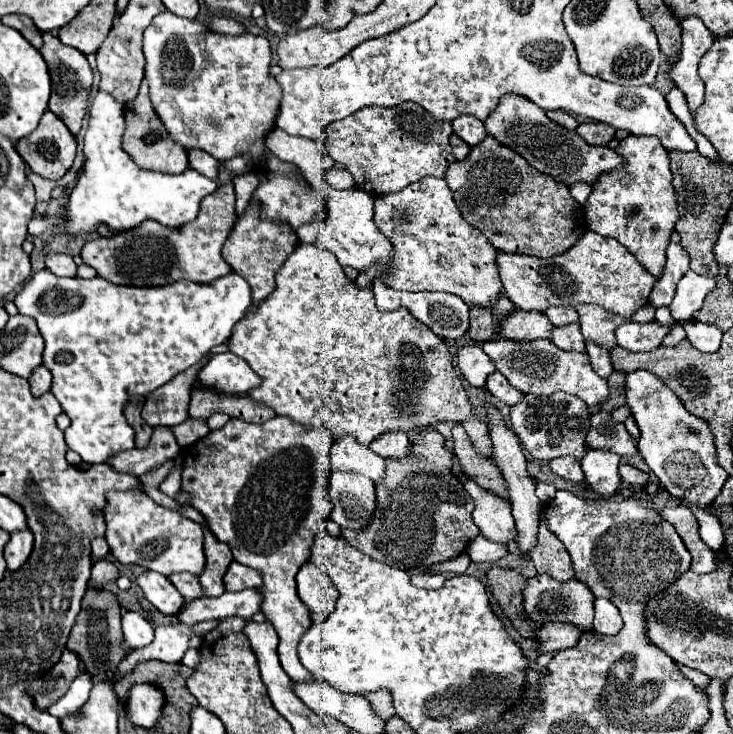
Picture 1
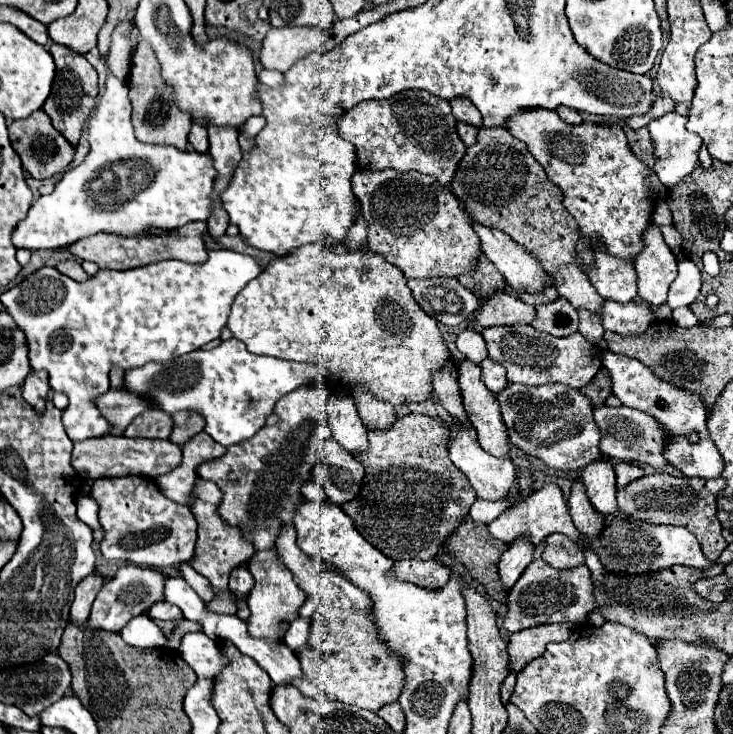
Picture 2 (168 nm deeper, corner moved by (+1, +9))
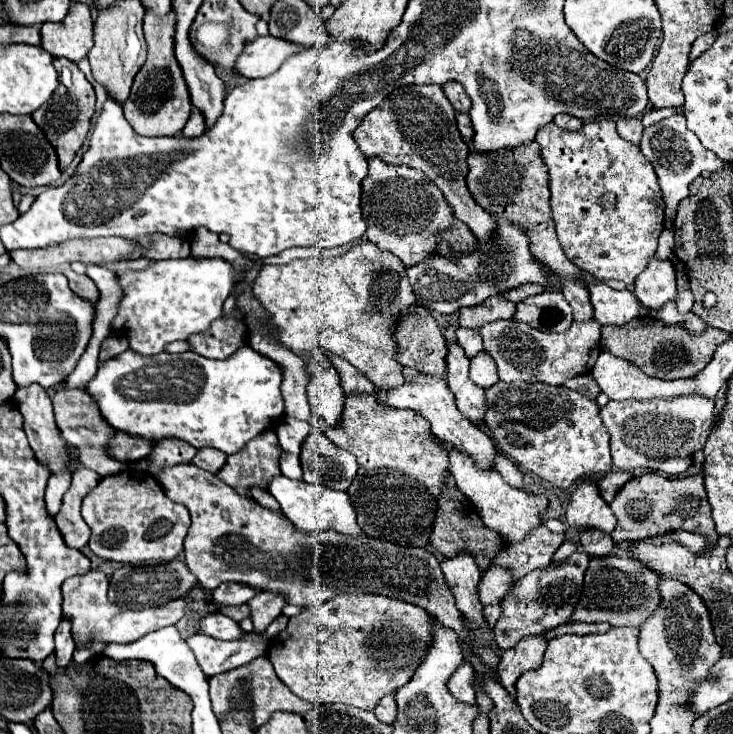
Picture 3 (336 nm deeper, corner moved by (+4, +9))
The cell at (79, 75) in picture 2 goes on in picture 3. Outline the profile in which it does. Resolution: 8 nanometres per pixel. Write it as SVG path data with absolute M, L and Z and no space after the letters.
M54 58L54 66L58 70L58 88L54 90L52 98L42 104L42 108L38 108L32 118L34 122L42 128L42 132L46 134L46 138L50 140L50 144L56 148L58 152L58 162L60 168L64 170L72 158L76 156L76 152L80 150L88 128L90 128L90 118L94 114L94 102L96 102L96 94L92 84L86 80L86 76L80 72L80 68L76 64L72 64L72 60L66 58Z

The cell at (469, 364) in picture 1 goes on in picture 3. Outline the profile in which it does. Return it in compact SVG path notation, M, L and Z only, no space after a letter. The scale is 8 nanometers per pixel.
M458 328L456 330L458 344L464 348L468 358L474 358L478 352L482 352L482 336L478 330L468 330L468 328Z

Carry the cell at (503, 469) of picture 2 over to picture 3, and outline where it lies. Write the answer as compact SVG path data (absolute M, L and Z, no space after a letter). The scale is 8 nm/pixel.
M418 374L412 382L404 382L402 386L394 388L388 392L388 404L392 408L408 408L414 410L416 414L424 416L430 424L432 424L432 434L450 444L454 450L468 454L478 470L490 470L494 468L496 456L500 456L498 448L494 446L494 442L490 440L488 434L484 434L476 424L472 424L470 420L466 420L460 410L454 404L454 394L450 392L446 380L434 380L434 376L426 376L426 374Z

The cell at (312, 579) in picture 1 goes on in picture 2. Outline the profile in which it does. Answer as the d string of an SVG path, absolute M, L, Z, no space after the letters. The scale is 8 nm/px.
M284 525L275 542L277 554L293 572L297 586L303 588L317 604L317 612L313 616L315 628L311 628L307 646L297 650L297 660L301 664L303 676L291 680L291 684L309 698L329 698L377 712L381 706L399 698L405 682L405 660L401 660L397 652L389 650L389 646L381 640L373 624L371 596L351 584L351 580L335 574L331 568L317 564L311 556L301 552L295 540L295 526Z

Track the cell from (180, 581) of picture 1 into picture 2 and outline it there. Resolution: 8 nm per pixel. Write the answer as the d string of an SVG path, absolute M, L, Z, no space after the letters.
M183 564L183 566L179 568L179 572L181 572L183 580L189 582L189 586L197 592L197 596L199 596L203 602L211 602L211 600L213 600L213 596L215 596L213 586L209 584L209 580L205 580L205 576L197 574L197 572L191 568L191 564Z

